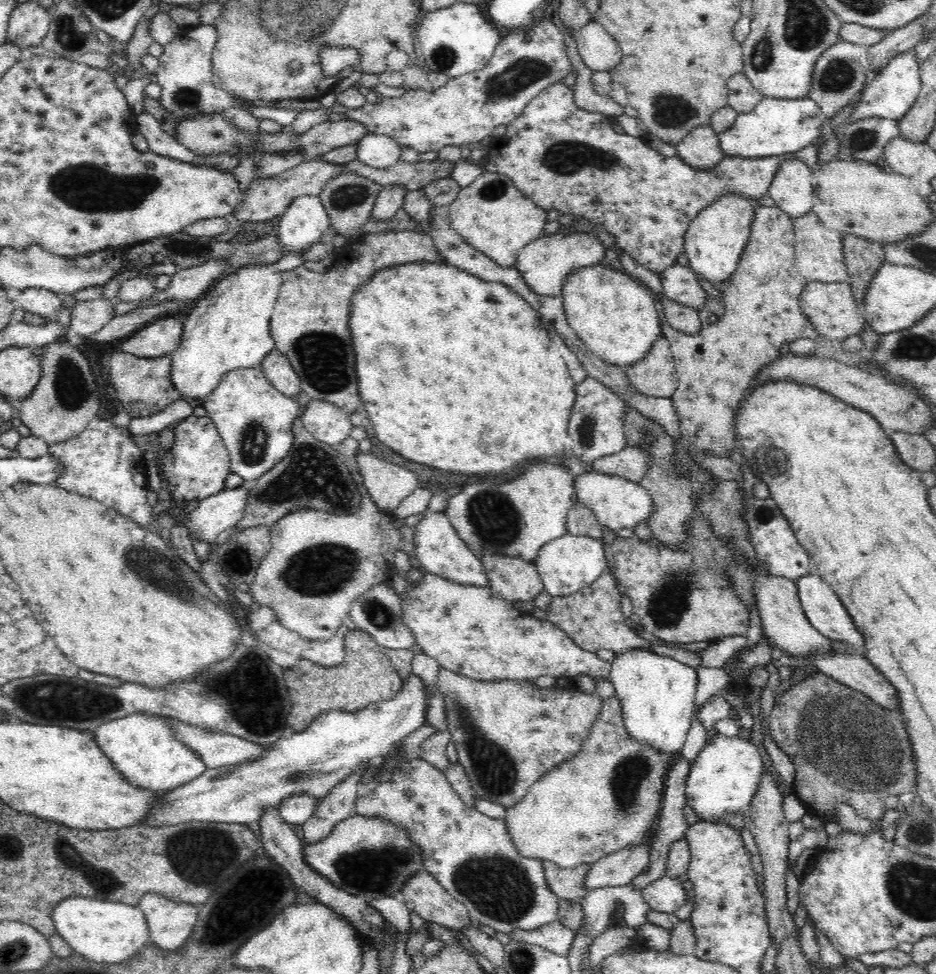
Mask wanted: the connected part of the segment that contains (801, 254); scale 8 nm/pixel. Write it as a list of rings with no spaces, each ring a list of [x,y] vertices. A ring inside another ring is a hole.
[[[813,210],[793,220],[794,254],[798,272],[808,281],[844,282],[848,278],[842,244],[843,233],[828,230]]]

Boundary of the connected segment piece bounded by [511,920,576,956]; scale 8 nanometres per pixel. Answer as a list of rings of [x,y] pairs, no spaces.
[[[558,920],[551,924],[546,924],[536,930],[514,930],[511,938],[516,941],[524,941],[528,944],[538,945],[544,949],[551,950],[560,956],[566,956],[572,948],[572,942],[576,936],[576,931],[566,928]]]

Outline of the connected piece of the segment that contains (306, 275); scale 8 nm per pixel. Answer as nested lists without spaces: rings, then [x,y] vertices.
[[[384,230],[378,234],[363,233],[352,238],[339,251],[332,265],[324,273],[306,269],[304,265],[294,270],[280,272],[280,294],[270,318],[270,333],[275,342],[275,348],[284,353],[301,381],[302,391],[314,400],[332,402],[345,411],[356,411],[362,406],[362,400],[356,380],[356,358],[351,332],[349,331],[350,305],[353,294],[359,291],[361,284],[382,267],[401,265],[411,262],[426,261],[444,263],[436,250],[433,238],[421,230]]]

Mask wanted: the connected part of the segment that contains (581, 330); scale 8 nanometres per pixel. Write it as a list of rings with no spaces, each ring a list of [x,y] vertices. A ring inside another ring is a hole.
[[[599,263],[578,267],[566,277],[561,295],[568,324],[588,350],[605,362],[634,366],[662,335],[657,296],[625,272]]]

